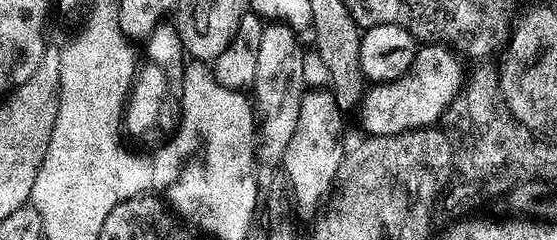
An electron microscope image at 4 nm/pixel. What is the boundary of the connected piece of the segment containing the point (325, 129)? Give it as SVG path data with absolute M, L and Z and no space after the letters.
M330 90L304 91L301 114L297 114L297 130L293 130L289 146L285 146L281 165L281 172L287 175L290 203L294 211L296 208L303 216L314 217L334 189L335 175L345 155L345 147L339 141L343 136L343 120L345 114L337 106L335 95Z

